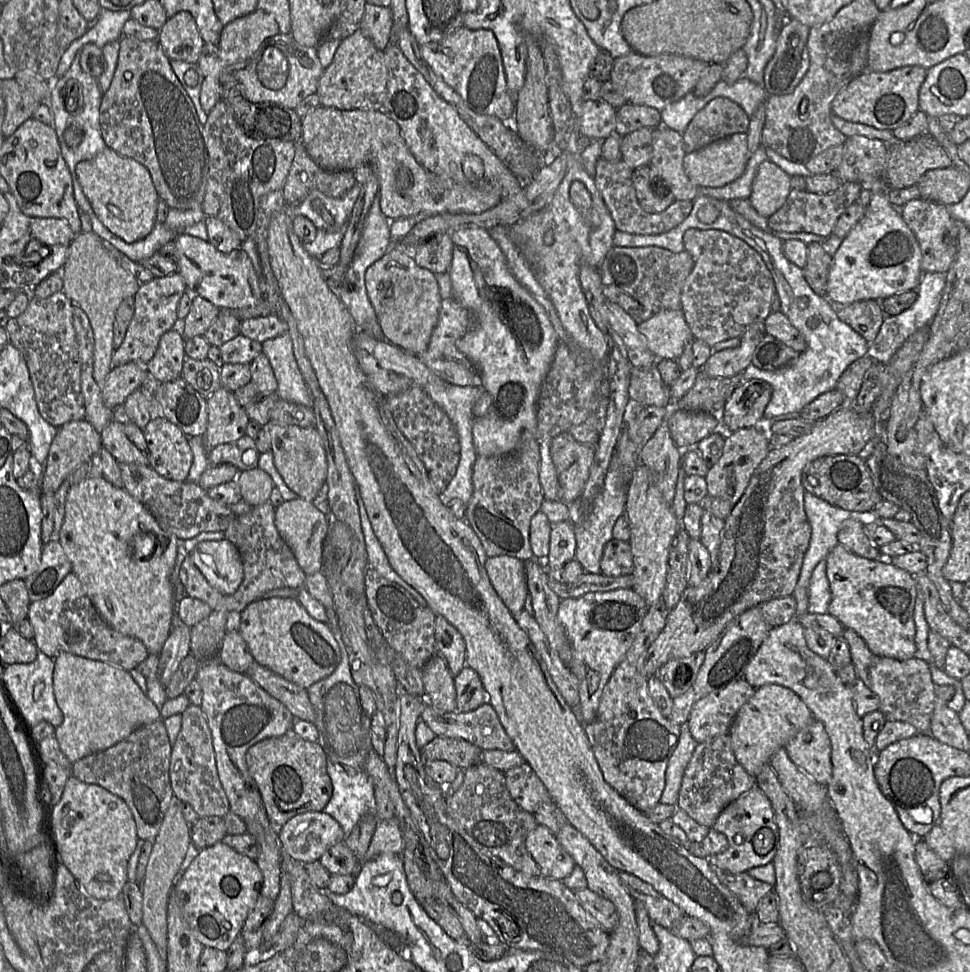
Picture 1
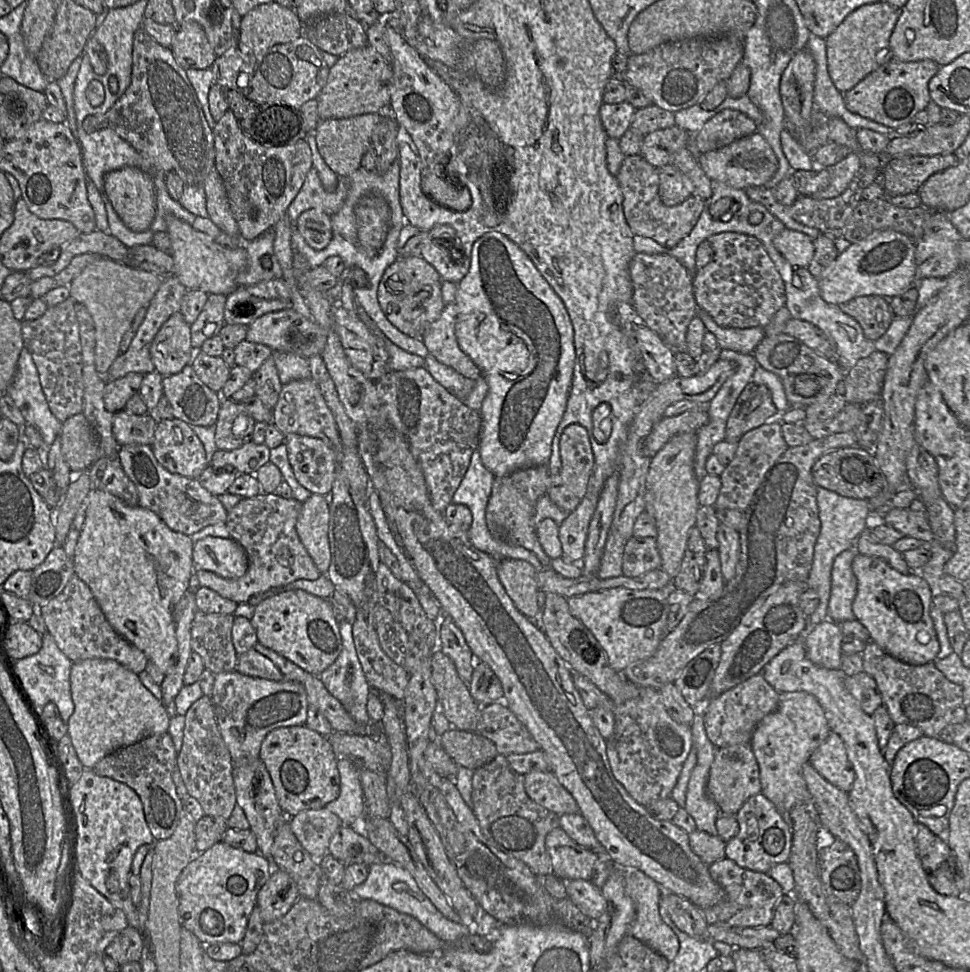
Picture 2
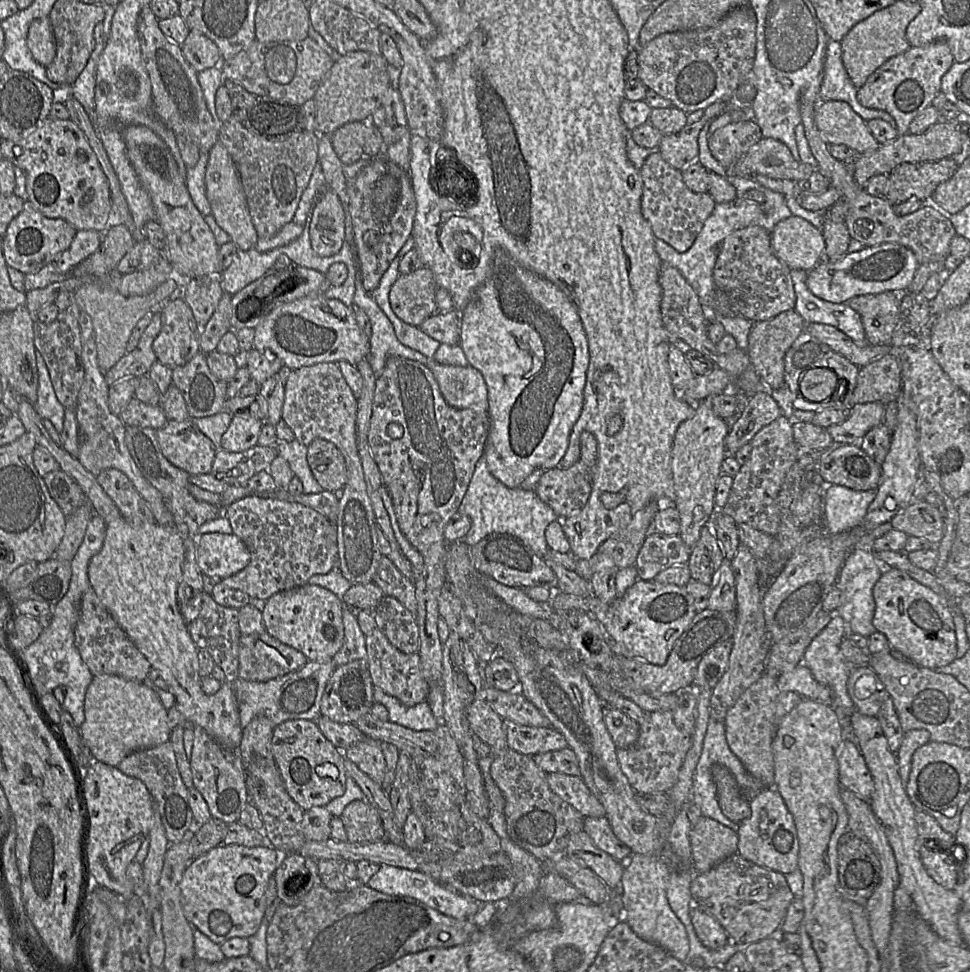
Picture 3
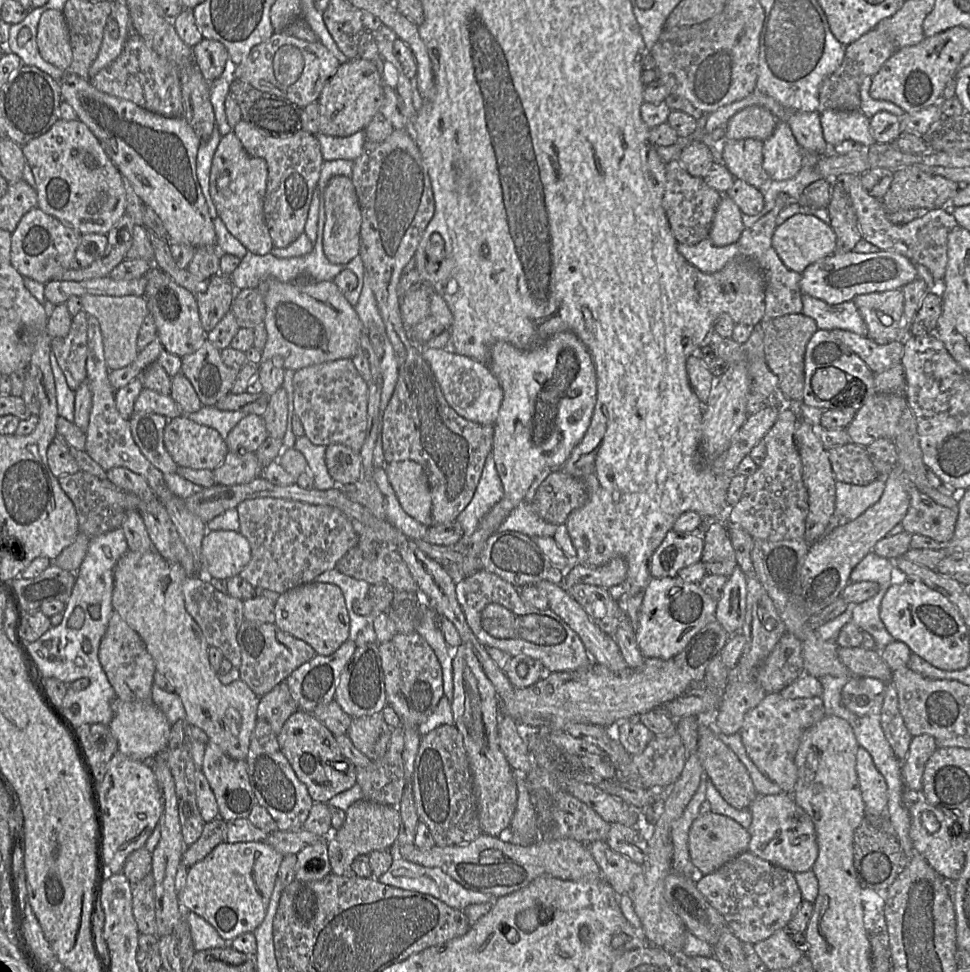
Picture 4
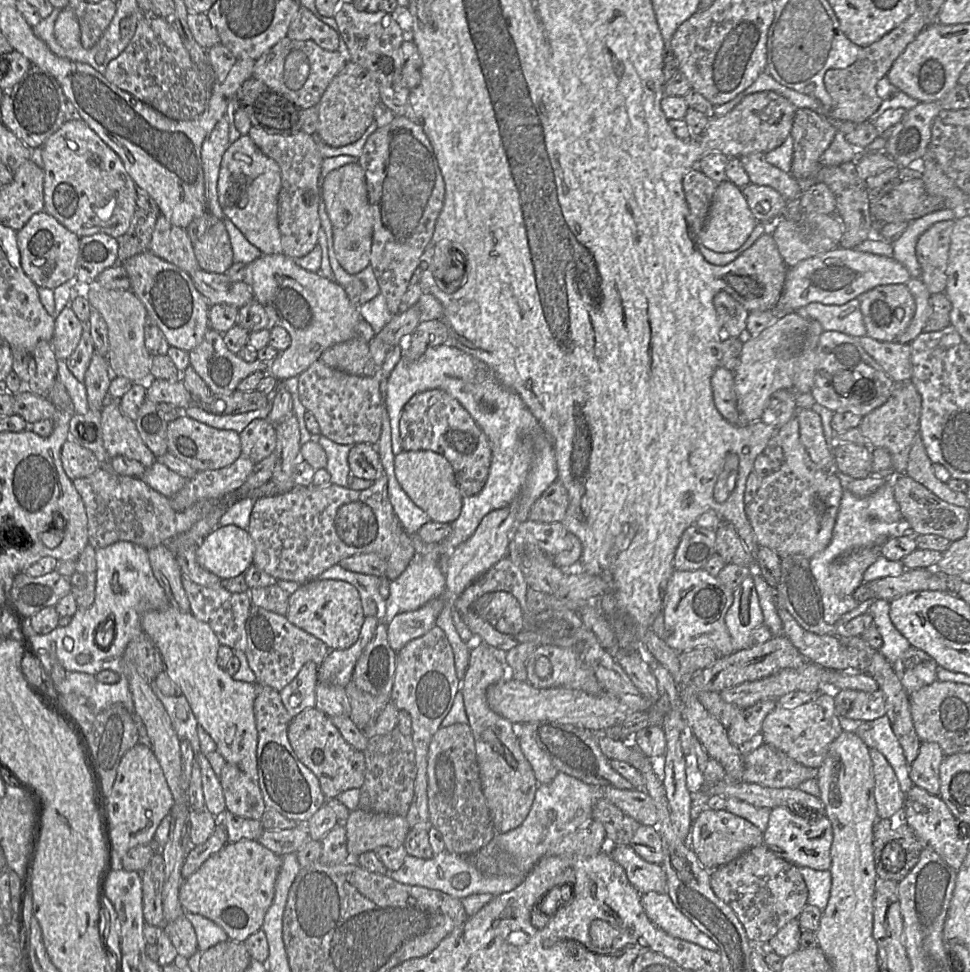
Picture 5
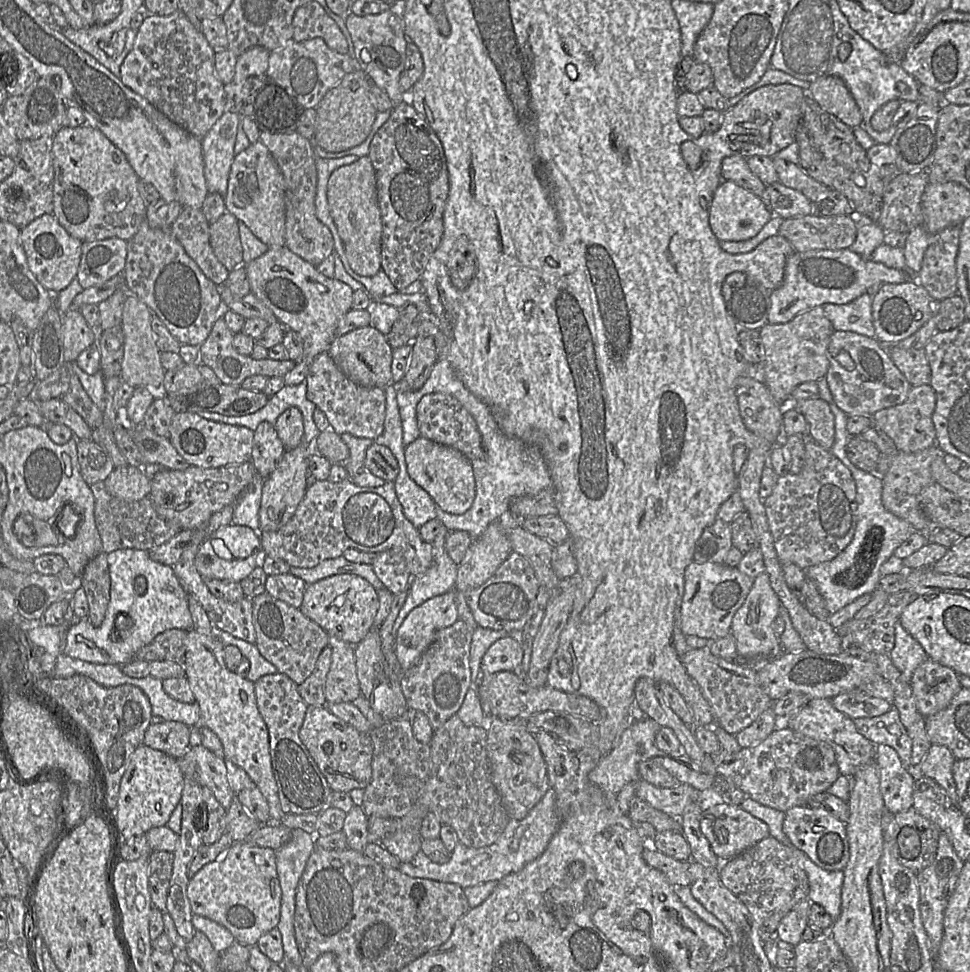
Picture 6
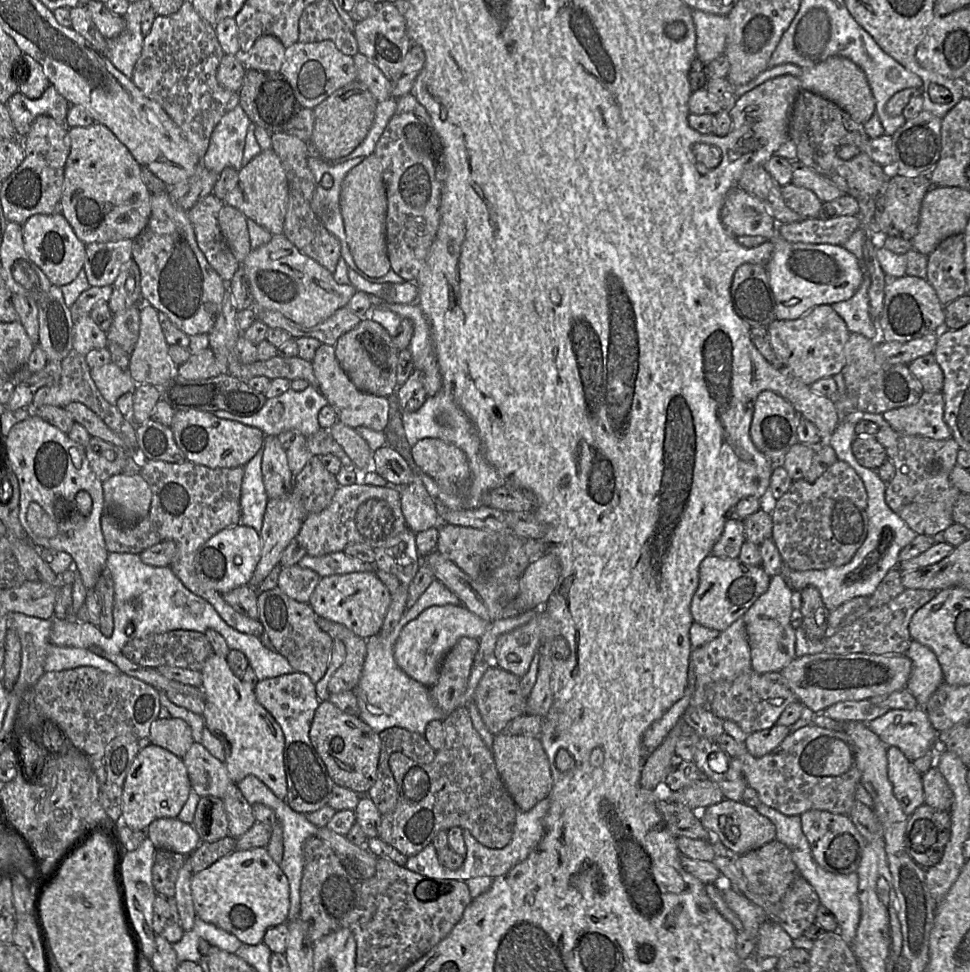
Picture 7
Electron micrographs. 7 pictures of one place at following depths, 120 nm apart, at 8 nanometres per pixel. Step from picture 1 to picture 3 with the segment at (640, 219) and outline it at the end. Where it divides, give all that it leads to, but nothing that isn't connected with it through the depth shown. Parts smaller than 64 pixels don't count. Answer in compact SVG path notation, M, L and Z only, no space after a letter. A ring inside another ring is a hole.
M658 151L647 157L639 171L643 182L641 212L650 224L655 238L666 242L680 253L686 252L694 243L716 202L708 192L691 191L685 185L681 171L669 165Z

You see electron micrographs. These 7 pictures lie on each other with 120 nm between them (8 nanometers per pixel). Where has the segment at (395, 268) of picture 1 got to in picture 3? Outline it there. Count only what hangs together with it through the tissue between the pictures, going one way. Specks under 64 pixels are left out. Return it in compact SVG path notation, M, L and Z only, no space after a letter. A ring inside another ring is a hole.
M426 266L410 274L400 274L389 292L391 309L403 322L419 327L428 317L437 312L435 300L437 289L435 276Z

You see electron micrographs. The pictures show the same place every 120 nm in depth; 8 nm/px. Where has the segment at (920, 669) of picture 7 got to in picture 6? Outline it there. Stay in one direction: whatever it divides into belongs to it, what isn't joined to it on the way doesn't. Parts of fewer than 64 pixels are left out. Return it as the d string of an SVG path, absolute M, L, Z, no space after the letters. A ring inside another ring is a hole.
M899 621L895 624L895 644L888 656L898 668L903 680L909 684L915 669L929 658L919 642Z

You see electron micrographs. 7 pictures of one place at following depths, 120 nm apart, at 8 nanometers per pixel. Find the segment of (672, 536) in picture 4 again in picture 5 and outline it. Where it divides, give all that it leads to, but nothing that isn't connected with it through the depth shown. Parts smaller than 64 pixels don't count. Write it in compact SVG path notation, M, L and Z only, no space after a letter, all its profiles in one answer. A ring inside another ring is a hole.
M692 525L682 534L676 548L673 567L676 571L703 569L707 561L716 554L714 530Z

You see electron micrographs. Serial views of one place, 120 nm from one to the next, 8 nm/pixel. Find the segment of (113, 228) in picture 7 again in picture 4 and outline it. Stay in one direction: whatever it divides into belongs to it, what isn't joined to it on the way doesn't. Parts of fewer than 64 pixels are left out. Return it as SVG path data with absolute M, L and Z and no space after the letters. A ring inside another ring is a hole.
M57 120L44 134L22 145L37 191L37 207L64 224L72 226L80 234L107 234L125 214L126 189L123 175L109 158L99 140L80 120Z

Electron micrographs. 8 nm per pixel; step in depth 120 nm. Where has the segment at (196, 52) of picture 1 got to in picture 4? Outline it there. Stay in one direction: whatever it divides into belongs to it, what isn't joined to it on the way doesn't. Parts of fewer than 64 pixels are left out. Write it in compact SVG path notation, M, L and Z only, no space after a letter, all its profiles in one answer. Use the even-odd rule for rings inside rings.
M203 38L192 47L192 54L204 79L209 83L219 78L231 64L227 49L216 40Z

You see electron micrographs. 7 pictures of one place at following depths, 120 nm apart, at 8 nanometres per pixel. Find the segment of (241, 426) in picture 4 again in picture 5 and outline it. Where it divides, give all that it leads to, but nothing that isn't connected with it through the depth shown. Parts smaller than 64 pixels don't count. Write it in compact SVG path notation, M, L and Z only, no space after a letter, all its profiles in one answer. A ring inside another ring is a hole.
M267 419L251 421L240 433L241 456L249 458L254 464L274 453L276 447L275 425Z

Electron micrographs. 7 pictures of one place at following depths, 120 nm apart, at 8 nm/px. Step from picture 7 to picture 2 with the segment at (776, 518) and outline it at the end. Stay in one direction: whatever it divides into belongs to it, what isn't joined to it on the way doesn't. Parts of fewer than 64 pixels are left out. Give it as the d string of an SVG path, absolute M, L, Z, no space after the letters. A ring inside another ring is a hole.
M771 420L746 432L738 440L734 458L725 466L719 476L721 488L713 506L719 509L734 509L743 512L750 504L767 471L788 448L782 434L782 422L779 420Z

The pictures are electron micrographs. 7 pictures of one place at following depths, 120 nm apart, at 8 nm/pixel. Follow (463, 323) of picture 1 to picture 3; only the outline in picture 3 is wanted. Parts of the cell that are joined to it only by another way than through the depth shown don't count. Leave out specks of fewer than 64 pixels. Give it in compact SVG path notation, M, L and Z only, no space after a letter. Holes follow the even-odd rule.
M455 309L442 313L436 312L419 328L441 344L460 344L460 314Z

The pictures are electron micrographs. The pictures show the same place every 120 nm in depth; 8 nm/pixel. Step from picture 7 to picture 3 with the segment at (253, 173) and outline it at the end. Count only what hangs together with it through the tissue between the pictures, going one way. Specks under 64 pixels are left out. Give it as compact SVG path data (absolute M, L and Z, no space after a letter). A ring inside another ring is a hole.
M217 141L208 154L205 174L206 196L210 203L211 214L217 224L229 235L232 243L240 250L253 249L258 235L252 223L245 193L236 167L225 146Z

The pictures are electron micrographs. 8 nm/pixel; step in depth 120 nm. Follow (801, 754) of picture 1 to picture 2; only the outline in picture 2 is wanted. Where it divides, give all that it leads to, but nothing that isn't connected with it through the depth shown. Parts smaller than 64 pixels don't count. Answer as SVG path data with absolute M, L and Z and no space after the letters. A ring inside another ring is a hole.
M831 732L810 755L808 763L828 782L848 793L855 780L855 772L840 736Z

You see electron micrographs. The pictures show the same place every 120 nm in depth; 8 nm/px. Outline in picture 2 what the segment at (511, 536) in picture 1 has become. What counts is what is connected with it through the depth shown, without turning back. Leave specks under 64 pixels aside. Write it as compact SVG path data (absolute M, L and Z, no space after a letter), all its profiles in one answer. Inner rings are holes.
M546 465L518 469L506 476L495 477L486 507L486 524L492 538L510 546L520 546L536 555L544 568L550 569L551 558L541 547L533 524L537 500L546 494L549 473Z

